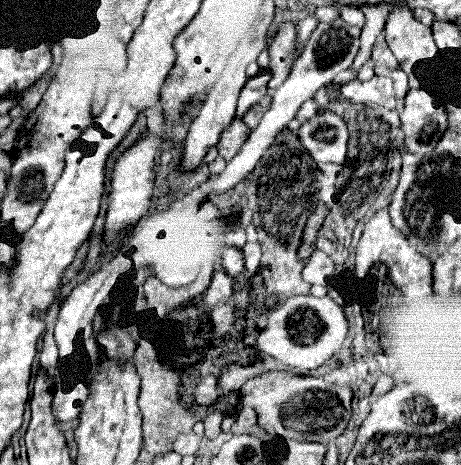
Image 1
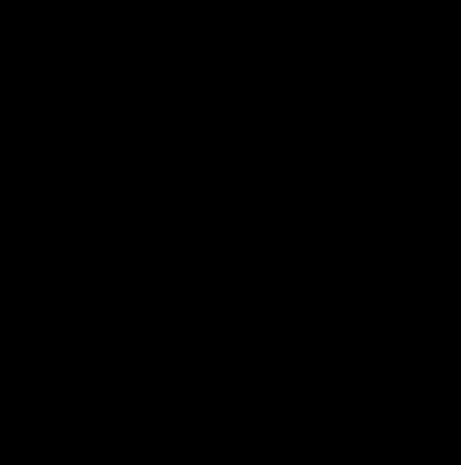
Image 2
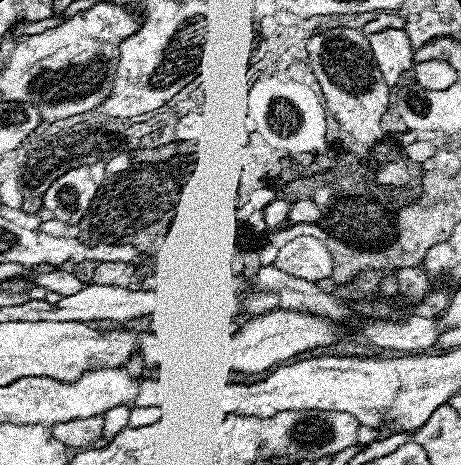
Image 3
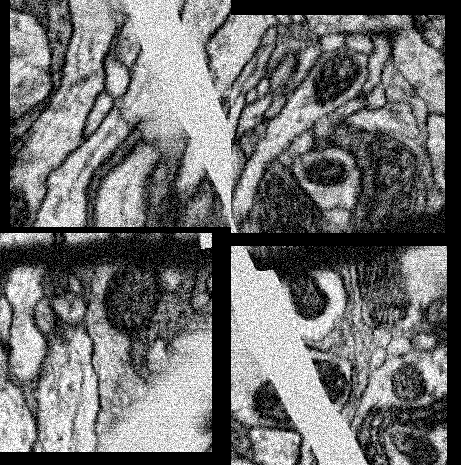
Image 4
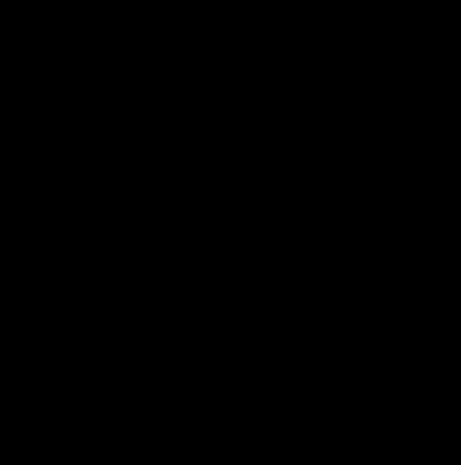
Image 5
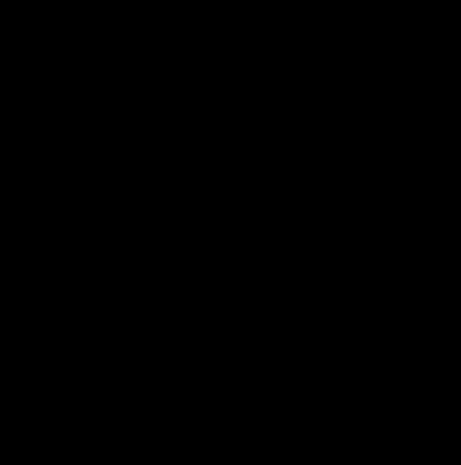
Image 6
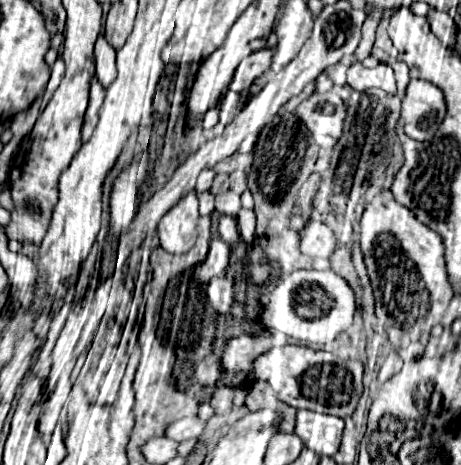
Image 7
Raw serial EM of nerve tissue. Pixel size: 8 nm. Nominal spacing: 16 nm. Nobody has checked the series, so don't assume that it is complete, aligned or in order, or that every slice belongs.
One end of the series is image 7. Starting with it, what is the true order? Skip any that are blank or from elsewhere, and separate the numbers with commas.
7, 1, 4, 3

